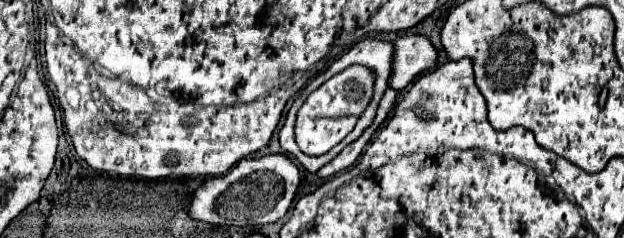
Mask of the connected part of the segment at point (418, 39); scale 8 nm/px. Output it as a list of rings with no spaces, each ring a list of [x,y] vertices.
[[[407,34],[395,40],[395,68],[391,76],[391,88],[403,90],[413,78],[427,72],[437,64],[439,52],[433,42],[421,34]]]

